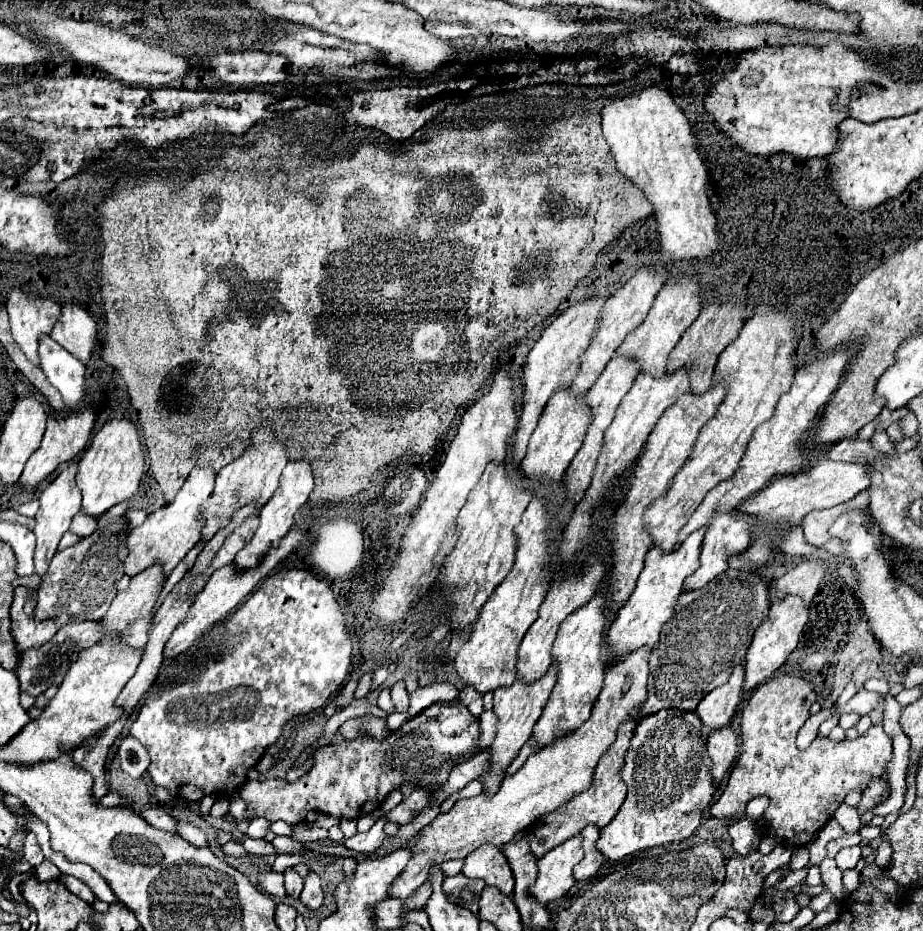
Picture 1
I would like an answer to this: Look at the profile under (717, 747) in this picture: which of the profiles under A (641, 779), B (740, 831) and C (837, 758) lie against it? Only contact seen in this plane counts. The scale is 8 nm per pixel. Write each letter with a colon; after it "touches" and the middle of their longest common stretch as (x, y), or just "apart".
A: touches (710, 760)
B: apart
C: touches (737, 753)

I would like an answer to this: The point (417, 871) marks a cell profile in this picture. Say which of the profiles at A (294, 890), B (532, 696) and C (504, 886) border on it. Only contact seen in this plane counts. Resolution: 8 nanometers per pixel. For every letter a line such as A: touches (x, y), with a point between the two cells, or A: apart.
A: apart
B: touches (497, 789)
C: touches (482, 845)

